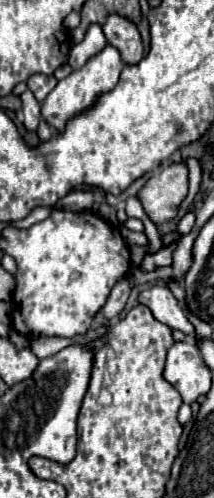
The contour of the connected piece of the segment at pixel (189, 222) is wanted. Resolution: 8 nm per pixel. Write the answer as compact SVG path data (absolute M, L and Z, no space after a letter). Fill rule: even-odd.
M195 208L189 210L181 220L175 222L175 232L179 236L185 236L185 234L189 234L193 230L193 226L195 226Z

